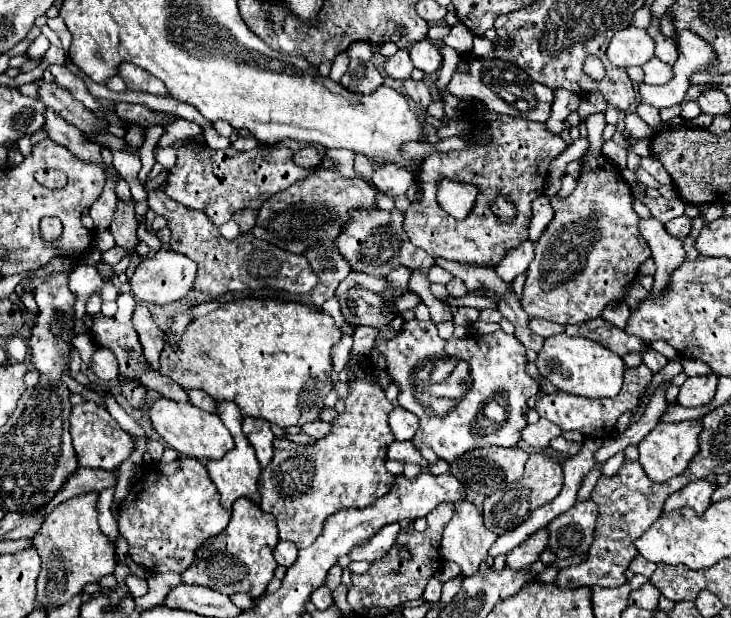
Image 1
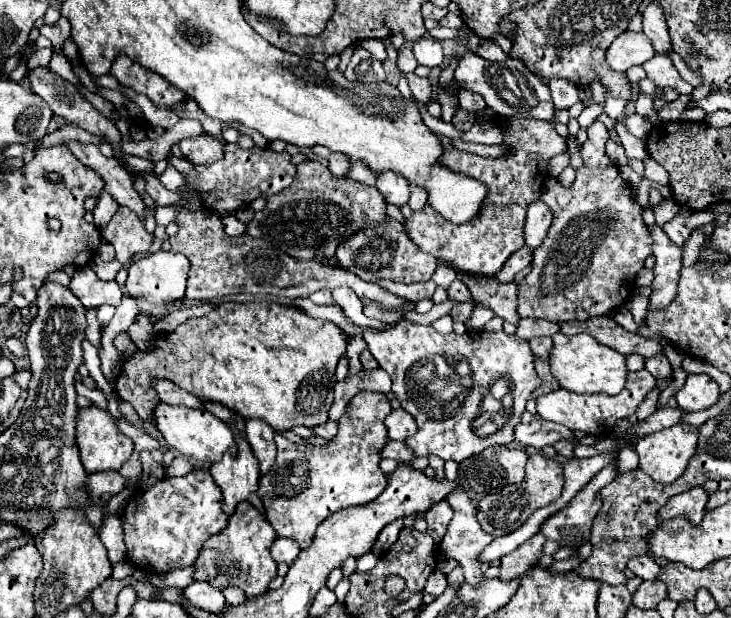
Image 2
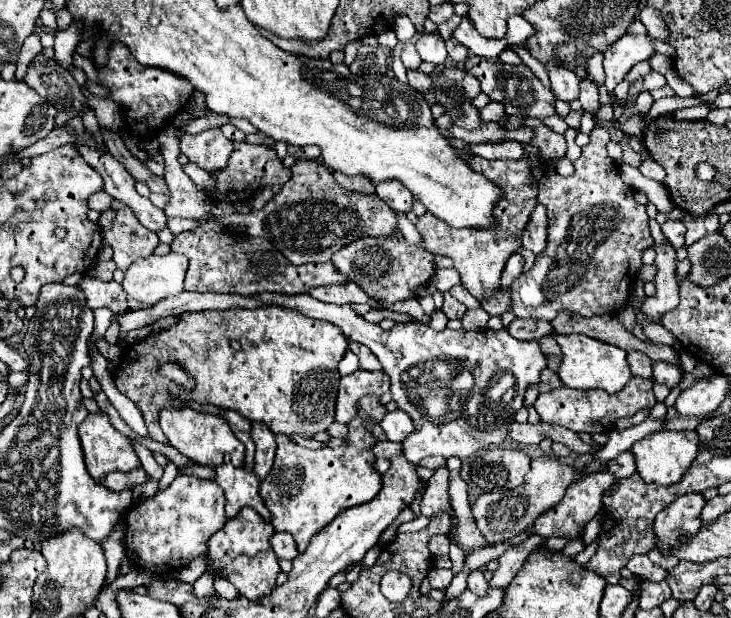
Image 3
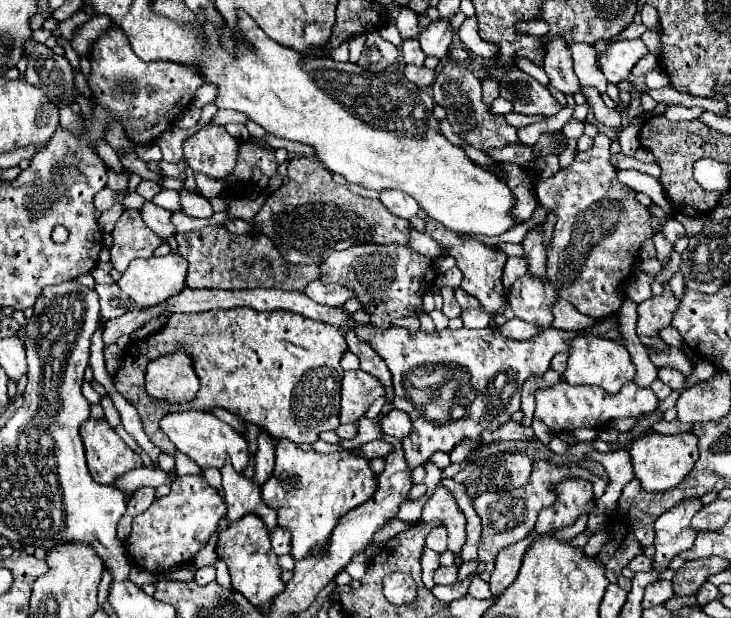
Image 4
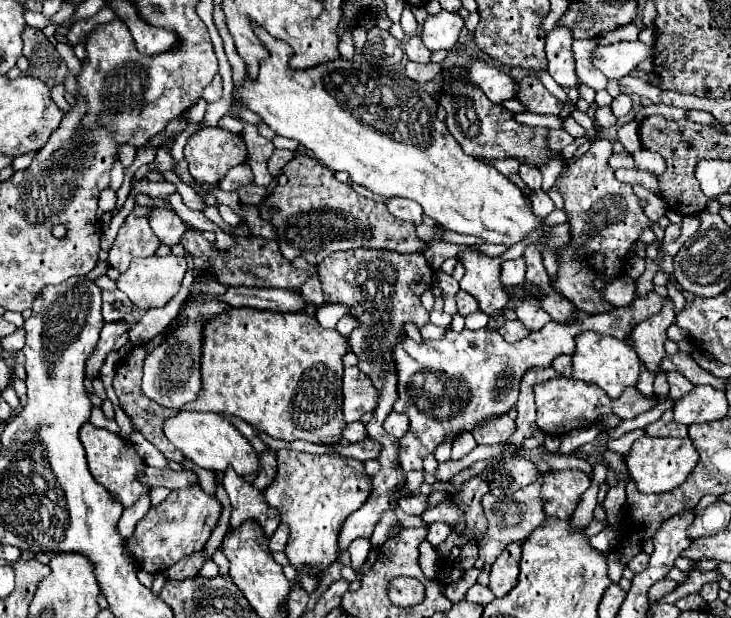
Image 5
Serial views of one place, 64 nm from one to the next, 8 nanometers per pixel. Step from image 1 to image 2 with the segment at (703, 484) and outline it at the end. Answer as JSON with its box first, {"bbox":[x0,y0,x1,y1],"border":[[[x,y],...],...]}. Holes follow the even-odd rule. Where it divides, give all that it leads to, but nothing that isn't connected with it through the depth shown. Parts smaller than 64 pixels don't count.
{"bbox":[658,488,708,526],"border":[[[692,488],[688,492],[672,496],[664,508],[658,512],[658,524],[664,524],[668,520],[674,520],[678,516],[684,516],[692,526],[698,526],[704,518],[704,508],[708,502],[708,494],[704,488]]]}

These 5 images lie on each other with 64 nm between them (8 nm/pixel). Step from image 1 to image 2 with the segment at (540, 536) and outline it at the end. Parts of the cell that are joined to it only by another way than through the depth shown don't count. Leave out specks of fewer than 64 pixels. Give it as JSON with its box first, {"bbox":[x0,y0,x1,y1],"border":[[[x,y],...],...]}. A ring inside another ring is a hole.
{"bbox":[498,532,546,582],"border":[[[538,532],[538,534],[534,534],[528,542],[520,544],[514,552],[506,554],[506,556],[502,558],[500,576],[498,576],[498,578],[504,580],[504,582],[508,582],[508,580],[514,580],[516,576],[524,574],[530,566],[534,566],[534,564],[540,560],[544,542],[546,542],[546,538]]]}

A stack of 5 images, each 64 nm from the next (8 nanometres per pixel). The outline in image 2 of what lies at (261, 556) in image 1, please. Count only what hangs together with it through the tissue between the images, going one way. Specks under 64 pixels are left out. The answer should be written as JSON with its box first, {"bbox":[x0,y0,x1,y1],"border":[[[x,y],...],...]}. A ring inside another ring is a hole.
{"bbox":[194,504,276,598],"border":[[[240,504],[240,508],[236,508],[236,512],[230,516],[228,526],[204,542],[204,548],[194,562],[194,580],[206,580],[218,590],[226,586],[236,586],[244,590],[248,598],[268,592],[270,582],[276,578],[276,560],[270,556],[270,546],[274,538],[276,530],[272,528],[272,524],[268,524],[266,516],[262,512],[256,512],[252,504]]]}

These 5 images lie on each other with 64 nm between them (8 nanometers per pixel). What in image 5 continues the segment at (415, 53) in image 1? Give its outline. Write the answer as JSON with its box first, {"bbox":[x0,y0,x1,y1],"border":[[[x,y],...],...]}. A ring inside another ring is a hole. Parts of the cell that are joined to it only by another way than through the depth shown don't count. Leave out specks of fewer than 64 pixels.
{"bbox":[422,10,464,52],"border":[[[440,10],[438,14],[430,14],[422,26],[422,40],[428,46],[428,50],[436,52],[440,48],[452,48],[458,42],[458,36],[464,28],[464,18],[458,12],[448,12],[448,10]]]}

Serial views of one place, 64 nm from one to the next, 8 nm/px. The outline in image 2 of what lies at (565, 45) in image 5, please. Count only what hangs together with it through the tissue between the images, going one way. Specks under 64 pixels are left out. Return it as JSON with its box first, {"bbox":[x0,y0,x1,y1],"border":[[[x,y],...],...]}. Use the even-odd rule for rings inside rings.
{"bbox":[548,78,580,108],"border":[[[552,78],[548,82],[550,90],[552,90],[552,100],[554,100],[554,106],[556,108],[570,108],[572,104],[576,104],[580,98],[578,98],[578,86],[572,84],[568,78]]]}

